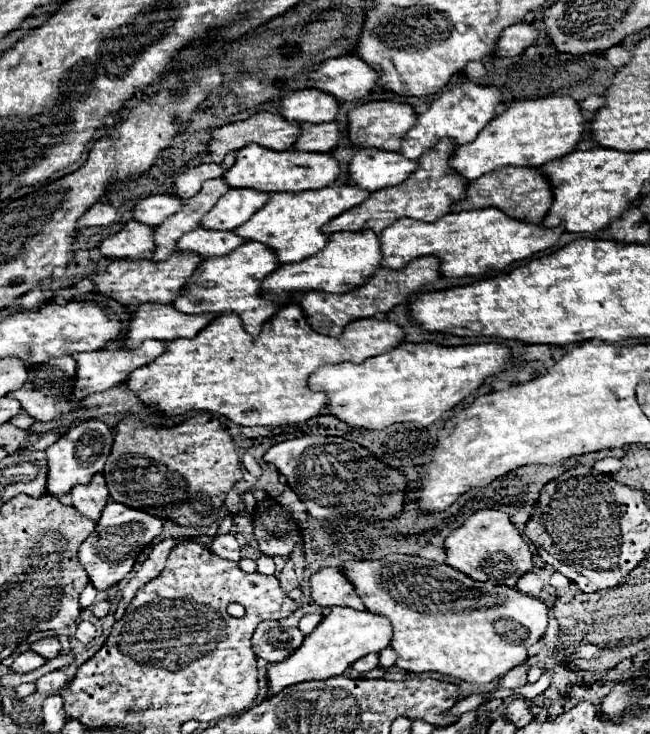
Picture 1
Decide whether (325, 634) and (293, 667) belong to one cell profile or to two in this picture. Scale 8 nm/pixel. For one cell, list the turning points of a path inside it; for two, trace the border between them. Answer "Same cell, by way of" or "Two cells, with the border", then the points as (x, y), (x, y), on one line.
Same cell, by way of (309, 652)

